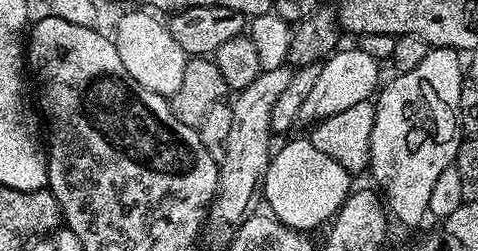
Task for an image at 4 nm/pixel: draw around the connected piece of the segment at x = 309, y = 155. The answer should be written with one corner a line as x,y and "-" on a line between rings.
309,139
290,140
282,149
273,153
264,177
264,196
270,203
274,219
301,232
324,223
337,215
349,196
352,185
348,173
335,159
329,158
310,143

